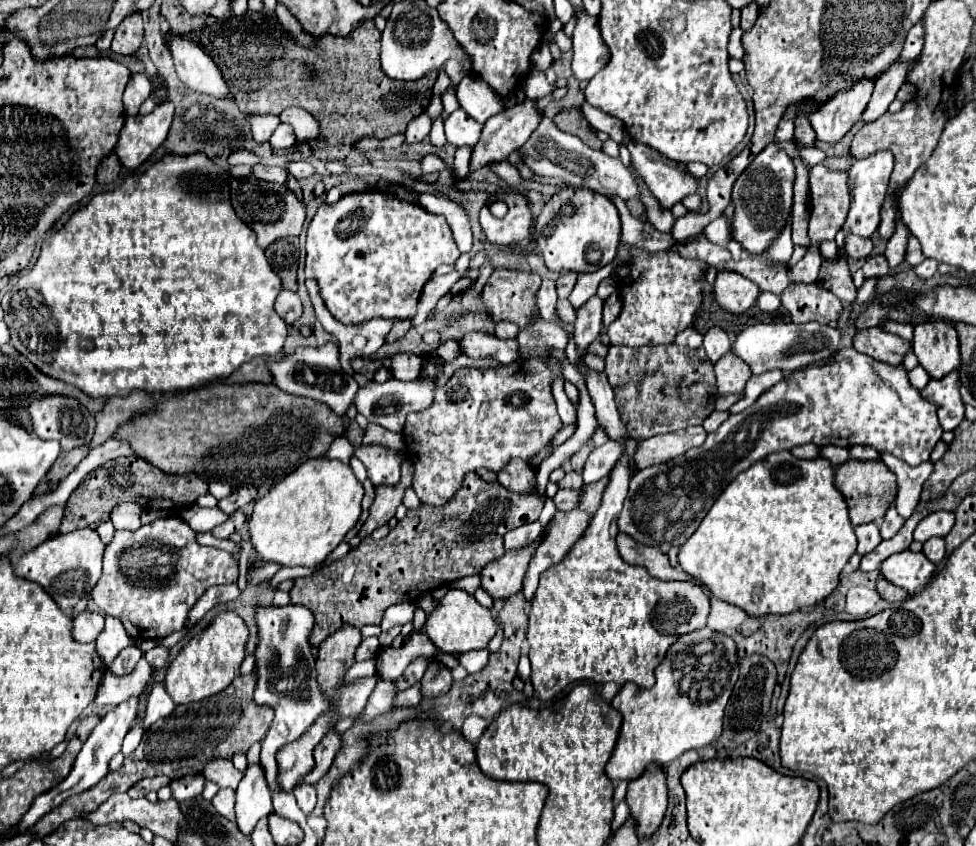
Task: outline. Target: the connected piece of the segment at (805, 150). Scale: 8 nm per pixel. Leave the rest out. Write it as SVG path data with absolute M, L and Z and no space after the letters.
M800 147L798 153L800 153L800 159L806 161L810 167L814 167L814 165L818 165L820 161L826 159L826 155L824 155L820 149L816 149L816 147Z

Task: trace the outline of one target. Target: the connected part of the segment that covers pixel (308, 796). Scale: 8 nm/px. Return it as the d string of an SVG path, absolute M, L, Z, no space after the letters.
M300 785L294 789L294 795L296 795L296 801L298 801L298 807L310 815L316 807L316 789L314 785Z

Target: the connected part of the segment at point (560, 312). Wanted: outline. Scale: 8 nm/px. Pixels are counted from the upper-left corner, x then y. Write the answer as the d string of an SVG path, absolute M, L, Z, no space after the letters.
M568 299L556 303L556 317L558 317L562 323L566 323L566 325L572 325L572 323L574 323L576 311L570 307L570 301L568 301Z

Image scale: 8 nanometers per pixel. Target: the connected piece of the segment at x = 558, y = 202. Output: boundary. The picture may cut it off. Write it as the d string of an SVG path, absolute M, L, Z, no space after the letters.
M564 187L546 199L534 223L536 247L550 271L590 273L612 263L620 243L620 217L610 199L590 189Z

